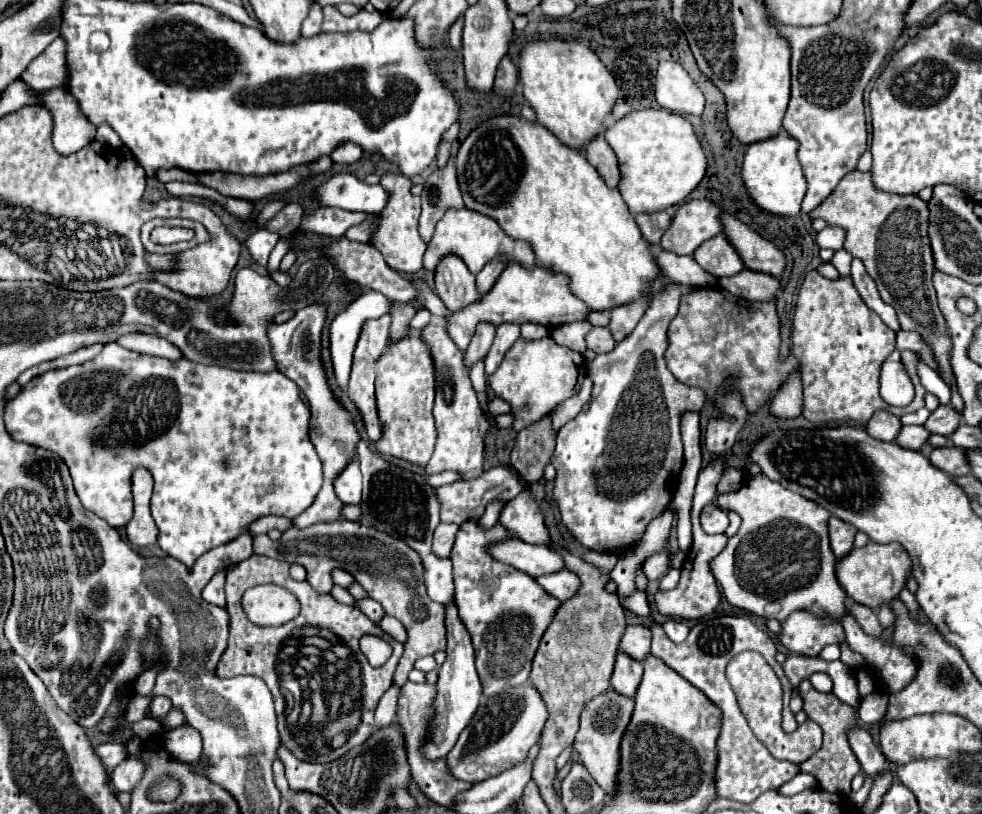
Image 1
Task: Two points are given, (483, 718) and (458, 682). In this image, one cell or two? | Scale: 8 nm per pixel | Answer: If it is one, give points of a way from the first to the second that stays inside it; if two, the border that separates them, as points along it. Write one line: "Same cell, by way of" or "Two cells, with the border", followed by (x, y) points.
Two cells, with the border (446, 758), (447, 754), (450, 753), (458, 742), (460, 733), (470, 723), (483, 698)

